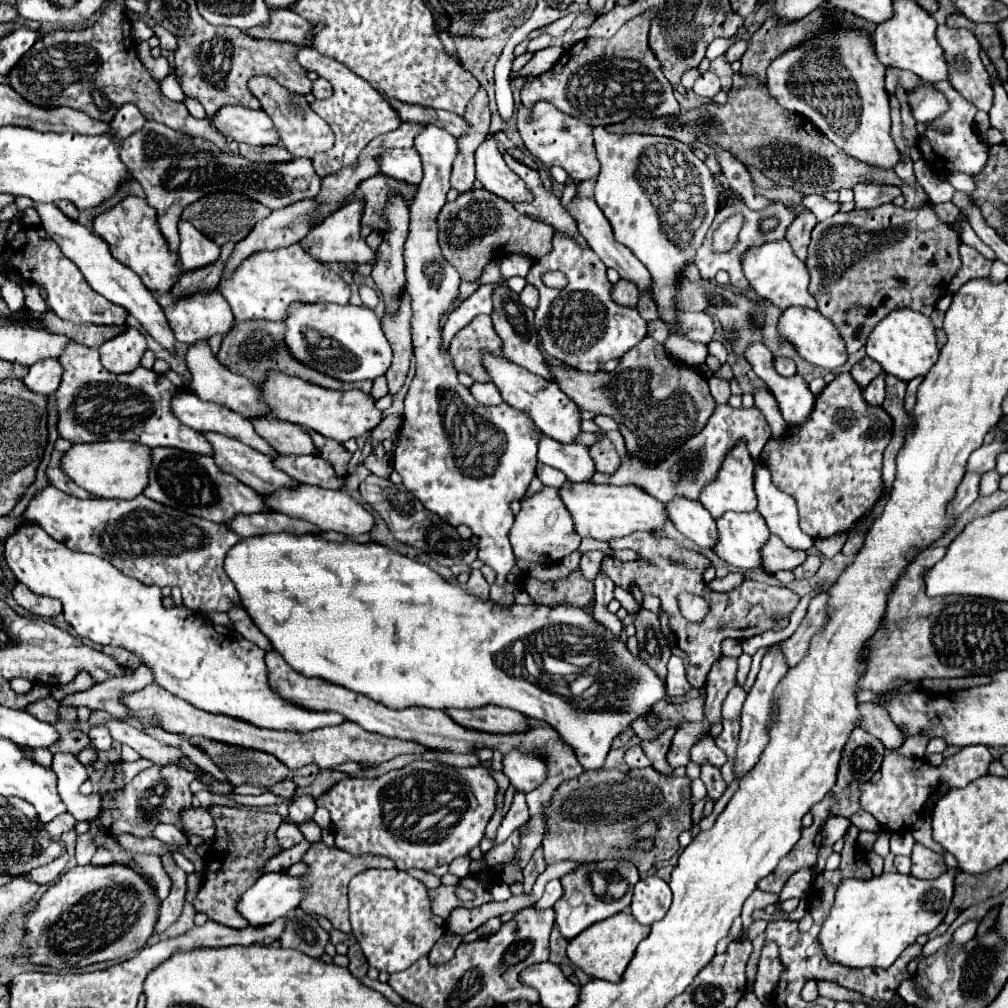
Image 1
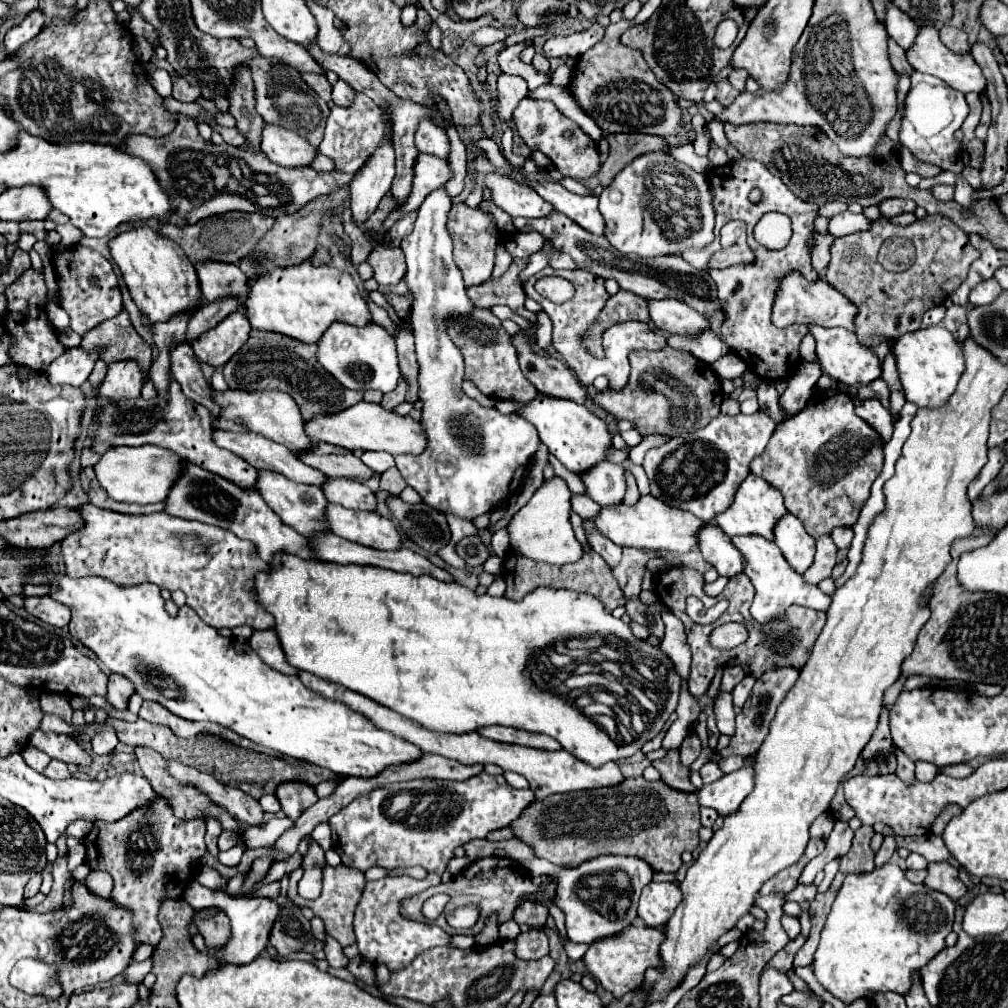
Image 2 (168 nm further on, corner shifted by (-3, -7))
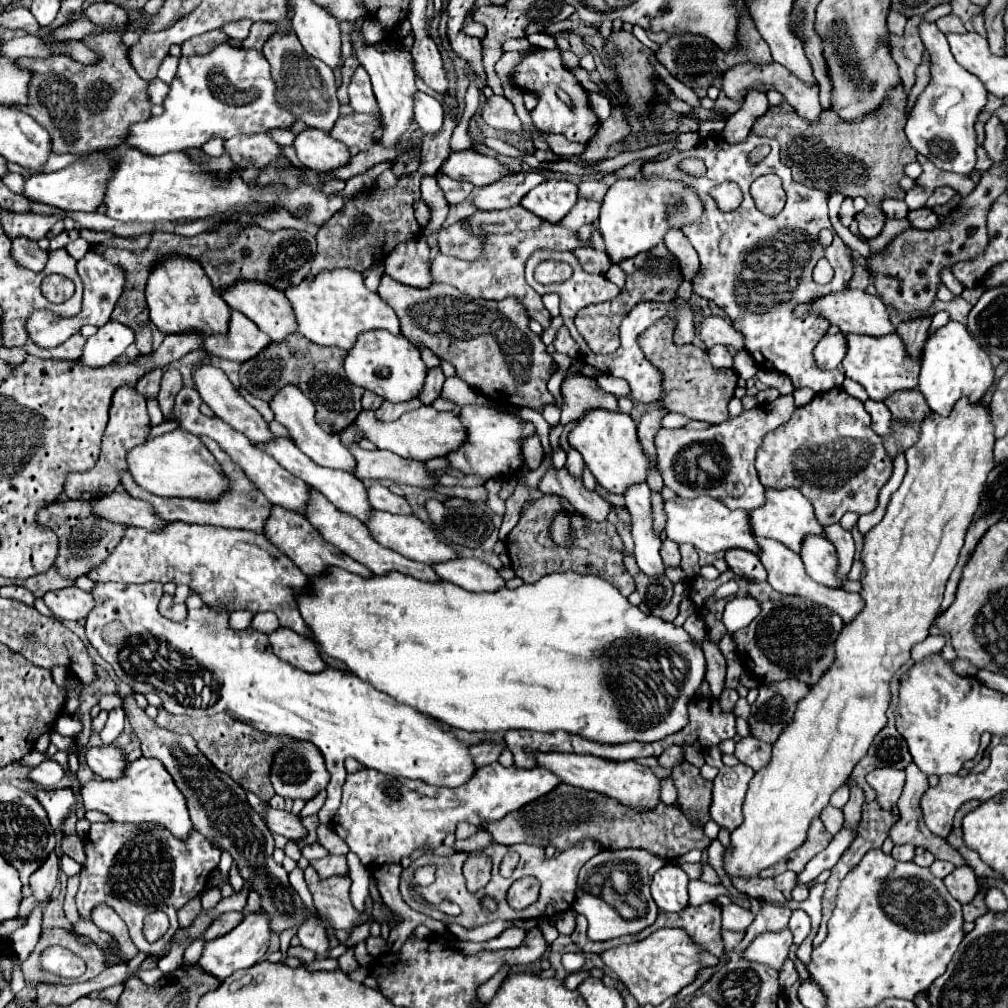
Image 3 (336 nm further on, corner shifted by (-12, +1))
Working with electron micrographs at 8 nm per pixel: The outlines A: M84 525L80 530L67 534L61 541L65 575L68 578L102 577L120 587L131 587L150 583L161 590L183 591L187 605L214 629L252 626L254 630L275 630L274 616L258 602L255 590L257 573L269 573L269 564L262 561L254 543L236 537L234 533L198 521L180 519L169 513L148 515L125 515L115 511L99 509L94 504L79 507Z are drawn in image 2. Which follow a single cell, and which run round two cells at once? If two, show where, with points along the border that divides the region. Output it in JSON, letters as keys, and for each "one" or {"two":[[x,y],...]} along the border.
{"A":"one"}

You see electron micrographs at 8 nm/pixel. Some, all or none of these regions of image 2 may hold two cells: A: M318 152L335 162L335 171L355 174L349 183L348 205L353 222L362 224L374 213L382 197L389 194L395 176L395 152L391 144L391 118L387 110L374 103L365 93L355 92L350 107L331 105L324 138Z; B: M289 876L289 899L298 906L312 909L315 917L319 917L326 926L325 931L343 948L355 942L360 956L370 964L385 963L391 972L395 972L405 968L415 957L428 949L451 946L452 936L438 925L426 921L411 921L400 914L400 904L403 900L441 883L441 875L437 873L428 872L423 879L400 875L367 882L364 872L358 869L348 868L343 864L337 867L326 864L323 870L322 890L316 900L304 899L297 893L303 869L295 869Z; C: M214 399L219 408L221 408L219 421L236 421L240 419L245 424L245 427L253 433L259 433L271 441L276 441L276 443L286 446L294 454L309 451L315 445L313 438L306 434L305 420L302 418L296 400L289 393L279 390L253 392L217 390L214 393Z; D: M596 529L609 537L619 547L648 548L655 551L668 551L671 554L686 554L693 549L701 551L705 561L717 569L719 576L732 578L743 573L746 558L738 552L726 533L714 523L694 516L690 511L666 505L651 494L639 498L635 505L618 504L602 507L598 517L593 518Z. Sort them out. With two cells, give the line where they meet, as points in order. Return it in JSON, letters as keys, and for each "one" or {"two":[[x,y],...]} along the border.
{"A":{"two":[[383,110],[381,117],[384,121],[384,138],[355,174]]},"B":{"two":[[366,881],[352,917],[355,941]]},"C":"one","D":{"two":[[709,524],[706,524],[699,531],[697,535],[697,548]]}}

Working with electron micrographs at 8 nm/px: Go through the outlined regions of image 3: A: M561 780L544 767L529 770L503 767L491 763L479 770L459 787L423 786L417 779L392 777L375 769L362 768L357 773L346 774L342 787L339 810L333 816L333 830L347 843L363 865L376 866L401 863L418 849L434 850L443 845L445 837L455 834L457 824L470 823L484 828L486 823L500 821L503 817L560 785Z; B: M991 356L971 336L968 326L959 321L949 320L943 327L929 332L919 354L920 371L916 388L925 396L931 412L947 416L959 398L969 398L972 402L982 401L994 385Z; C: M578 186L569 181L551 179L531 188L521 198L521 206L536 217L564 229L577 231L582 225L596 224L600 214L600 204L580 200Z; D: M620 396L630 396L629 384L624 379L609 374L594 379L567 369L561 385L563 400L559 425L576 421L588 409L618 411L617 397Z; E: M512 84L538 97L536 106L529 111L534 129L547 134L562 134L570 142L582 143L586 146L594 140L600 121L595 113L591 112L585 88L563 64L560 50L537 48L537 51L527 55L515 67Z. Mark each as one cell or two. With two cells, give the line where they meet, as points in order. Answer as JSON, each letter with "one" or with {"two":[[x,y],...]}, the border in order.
{"A":"one","B":"one","C":{"two":[[578,198],[562,219],[555,223]]},"D":{"two":[[596,379],[596,382],[602,388],[616,397]]},"E":"one"}

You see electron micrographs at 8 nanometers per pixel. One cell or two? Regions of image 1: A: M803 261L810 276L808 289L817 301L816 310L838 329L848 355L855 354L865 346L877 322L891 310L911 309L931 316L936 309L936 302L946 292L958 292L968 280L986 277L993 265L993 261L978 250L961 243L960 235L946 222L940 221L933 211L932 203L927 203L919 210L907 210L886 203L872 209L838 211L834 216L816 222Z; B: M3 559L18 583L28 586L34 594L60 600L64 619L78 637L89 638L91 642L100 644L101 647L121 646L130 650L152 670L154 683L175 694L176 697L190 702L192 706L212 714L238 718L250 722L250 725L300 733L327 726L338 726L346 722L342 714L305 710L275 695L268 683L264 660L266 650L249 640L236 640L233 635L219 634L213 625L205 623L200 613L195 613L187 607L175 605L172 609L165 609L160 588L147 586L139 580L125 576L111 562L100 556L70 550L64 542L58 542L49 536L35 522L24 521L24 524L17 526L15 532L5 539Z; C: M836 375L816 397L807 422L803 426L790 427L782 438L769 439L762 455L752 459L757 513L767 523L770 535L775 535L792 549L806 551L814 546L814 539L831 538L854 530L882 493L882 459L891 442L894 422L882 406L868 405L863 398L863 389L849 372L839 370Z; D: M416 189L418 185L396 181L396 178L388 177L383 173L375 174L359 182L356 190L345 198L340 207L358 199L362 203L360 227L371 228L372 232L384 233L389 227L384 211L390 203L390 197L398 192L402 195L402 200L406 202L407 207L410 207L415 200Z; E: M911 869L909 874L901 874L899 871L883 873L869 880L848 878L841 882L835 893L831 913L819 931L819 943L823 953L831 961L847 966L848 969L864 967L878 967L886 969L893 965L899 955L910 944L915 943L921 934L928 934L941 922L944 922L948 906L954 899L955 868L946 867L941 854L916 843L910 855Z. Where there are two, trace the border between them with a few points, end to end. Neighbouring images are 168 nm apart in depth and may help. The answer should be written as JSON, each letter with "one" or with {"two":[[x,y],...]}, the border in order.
{"A":{"two":[[962,243],[958,246],[958,270],[948,282],[947,291]]},"B":"one","C":{"two":[[762,455],[772,481],[794,500],[799,526],[814,538]]},"D":"one","E":{"two":[[946,867],[933,878],[920,878],[910,873]]}}

